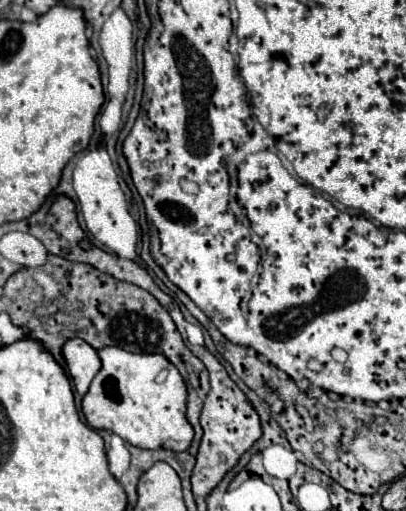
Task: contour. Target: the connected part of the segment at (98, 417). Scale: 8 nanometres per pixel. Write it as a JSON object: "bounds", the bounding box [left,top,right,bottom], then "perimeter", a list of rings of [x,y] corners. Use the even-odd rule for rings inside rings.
{"bounds":[83,347,193,451],"perimeter":[[[103,347],[99,351],[103,361],[87,395],[83,397],[83,413],[93,429],[111,429],[133,447],[141,449],[171,449],[187,451],[193,441],[193,427],[187,421],[187,385],[179,369],[161,353],[129,353],[119,347]]]}

